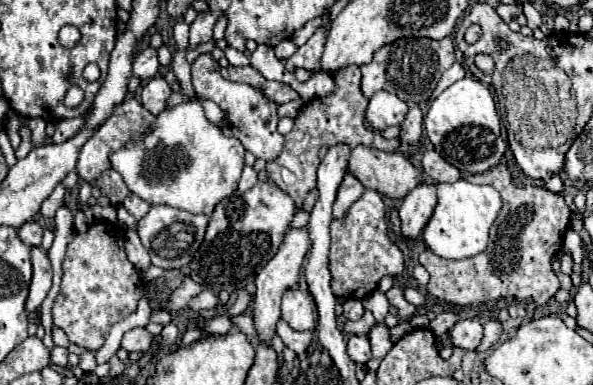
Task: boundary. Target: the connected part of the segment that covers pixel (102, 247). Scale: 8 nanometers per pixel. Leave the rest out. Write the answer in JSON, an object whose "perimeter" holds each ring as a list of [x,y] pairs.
{"perimeter":[[[106,222],[92,224],[84,234],[76,234],[62,260],[62,286],[54,300],[54,326],[62,328],[68,340],[86,350],[98,350],[112,324],[130,316],[142,298],[142,280],[124,254],[122,232]]]}

